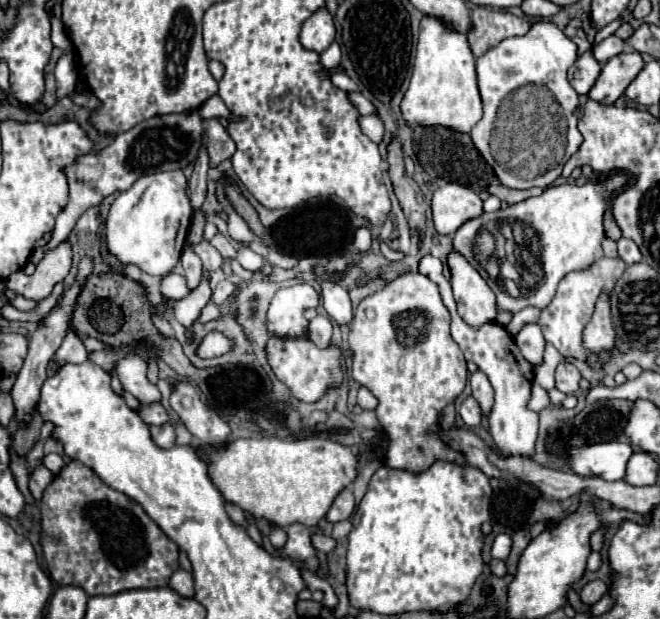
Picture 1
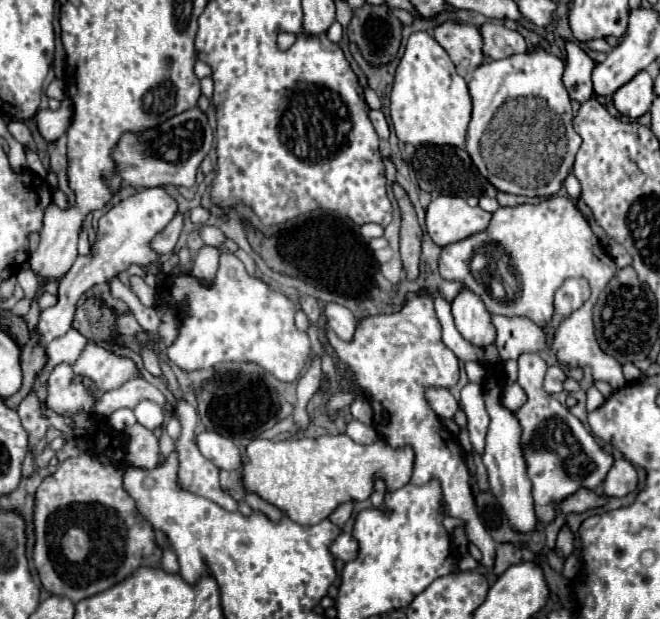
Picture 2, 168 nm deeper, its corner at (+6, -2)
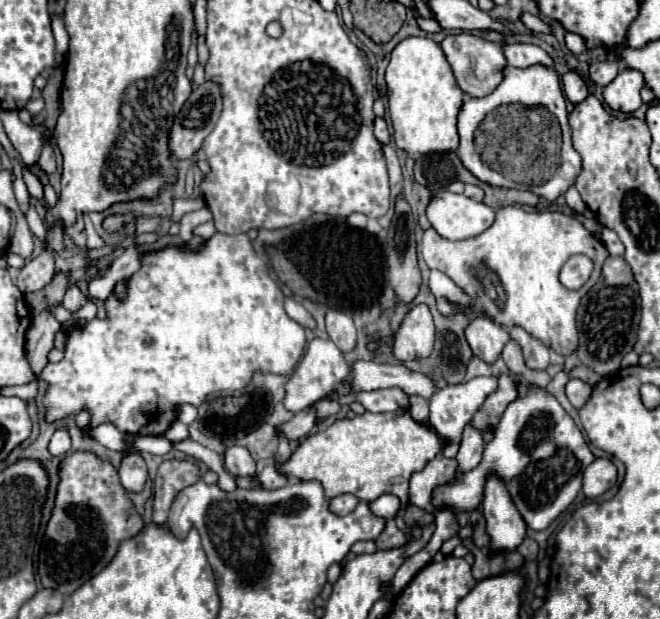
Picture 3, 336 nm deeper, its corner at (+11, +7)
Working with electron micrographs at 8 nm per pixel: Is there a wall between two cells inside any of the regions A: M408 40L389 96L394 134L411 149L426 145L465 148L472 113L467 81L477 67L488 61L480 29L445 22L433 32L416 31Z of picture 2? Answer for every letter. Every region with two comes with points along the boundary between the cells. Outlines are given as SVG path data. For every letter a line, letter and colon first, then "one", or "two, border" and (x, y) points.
A: two, border (432, 32), (434, 40), (447, 53), (455, 71), (467, 80)

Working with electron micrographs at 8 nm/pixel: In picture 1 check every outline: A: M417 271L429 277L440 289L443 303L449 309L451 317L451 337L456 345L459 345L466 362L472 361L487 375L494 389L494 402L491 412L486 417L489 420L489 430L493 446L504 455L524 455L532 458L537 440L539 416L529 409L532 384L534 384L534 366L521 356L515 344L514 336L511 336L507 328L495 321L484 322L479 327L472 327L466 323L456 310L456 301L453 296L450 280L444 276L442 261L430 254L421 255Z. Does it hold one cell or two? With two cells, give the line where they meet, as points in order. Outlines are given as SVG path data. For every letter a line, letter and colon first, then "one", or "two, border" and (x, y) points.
A: one

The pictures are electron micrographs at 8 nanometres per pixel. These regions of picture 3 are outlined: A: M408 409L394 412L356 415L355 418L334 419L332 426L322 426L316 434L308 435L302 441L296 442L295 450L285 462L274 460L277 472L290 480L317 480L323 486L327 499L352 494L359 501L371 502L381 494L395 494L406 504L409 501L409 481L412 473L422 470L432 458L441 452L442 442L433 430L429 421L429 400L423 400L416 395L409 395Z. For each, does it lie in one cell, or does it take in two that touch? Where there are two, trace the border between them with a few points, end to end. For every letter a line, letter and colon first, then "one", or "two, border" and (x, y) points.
A: two, border (407, 409), (415, 421), (432, 429)

